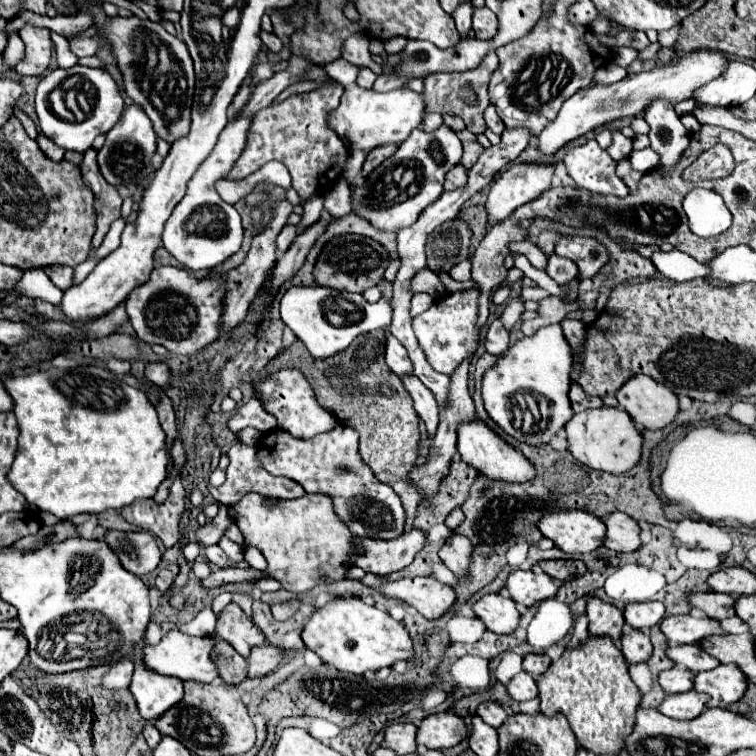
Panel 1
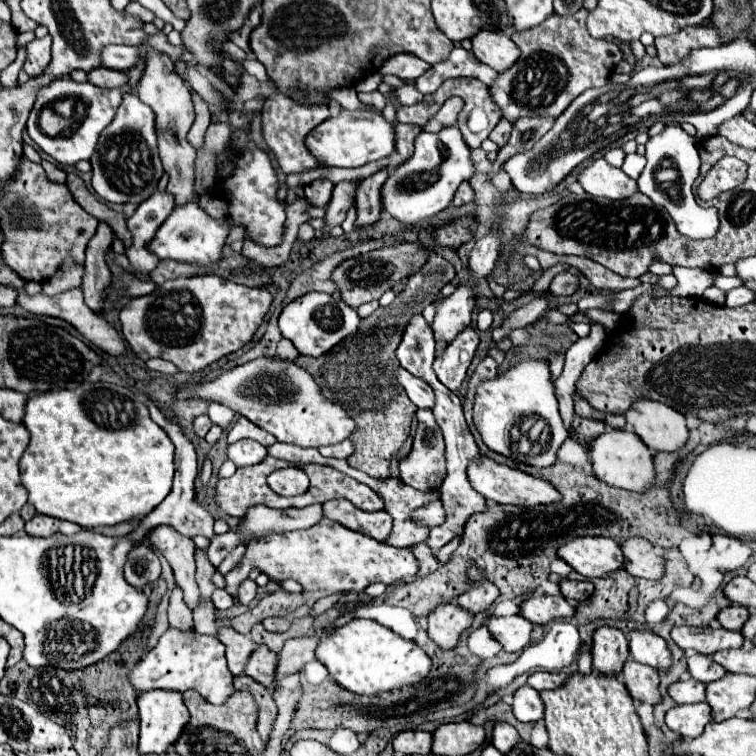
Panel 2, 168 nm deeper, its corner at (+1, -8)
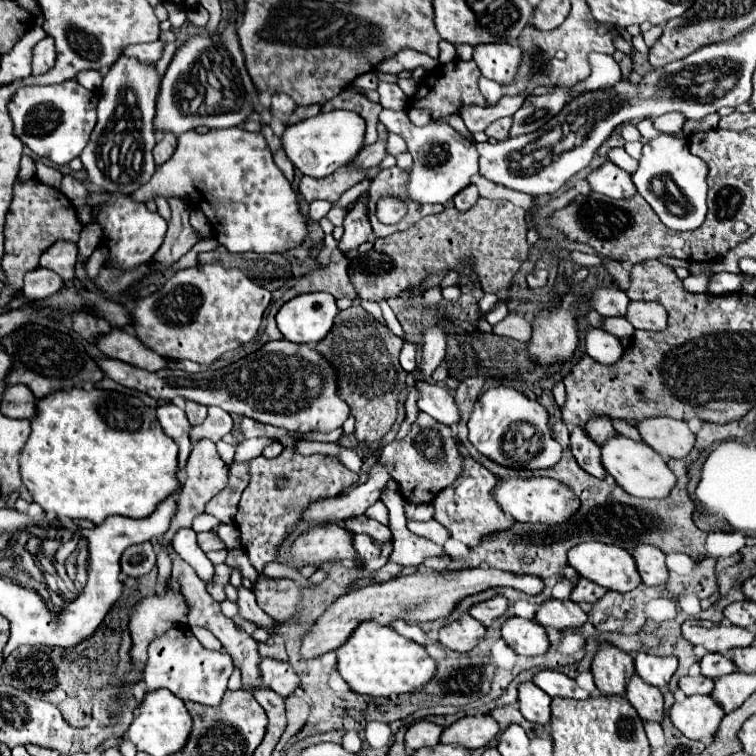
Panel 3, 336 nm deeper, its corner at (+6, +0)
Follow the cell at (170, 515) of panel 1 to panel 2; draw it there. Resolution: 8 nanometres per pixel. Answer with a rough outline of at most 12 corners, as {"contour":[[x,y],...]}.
{"contour":[[158,525],[148,543],[168,559],[184,603],[194,609],[194,541]]}

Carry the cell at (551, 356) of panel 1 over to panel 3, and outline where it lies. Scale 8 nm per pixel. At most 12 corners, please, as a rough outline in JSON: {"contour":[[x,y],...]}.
{"contour":[[511,387],[477,399],[469,441],[505,465],[505,433],[521,421],[541,435],[531,469],[557,465],[563,449],[549,433],[545,407]]}

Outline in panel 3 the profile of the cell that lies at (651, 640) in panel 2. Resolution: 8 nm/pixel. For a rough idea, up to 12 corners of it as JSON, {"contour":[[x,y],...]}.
{"contour":[[637,653],[635,669],[645,683],[665,687],[677,669],[675,657]]}

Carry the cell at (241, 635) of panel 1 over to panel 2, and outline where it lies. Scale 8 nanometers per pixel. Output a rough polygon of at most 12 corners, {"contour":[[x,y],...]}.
{"contour":[[256,645],[244,673],[270,687],[276,653]]}

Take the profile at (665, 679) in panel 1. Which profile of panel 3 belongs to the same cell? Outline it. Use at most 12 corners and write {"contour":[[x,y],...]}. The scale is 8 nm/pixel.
{"contour":[[681,677],[679,687],[685,695],[711,695],[713,681]]}

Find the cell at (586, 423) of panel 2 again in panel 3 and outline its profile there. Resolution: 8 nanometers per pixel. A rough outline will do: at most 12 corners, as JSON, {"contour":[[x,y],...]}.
{"contour":[[575,427],[571,451],[579,467],[605,479],[599,445]]}

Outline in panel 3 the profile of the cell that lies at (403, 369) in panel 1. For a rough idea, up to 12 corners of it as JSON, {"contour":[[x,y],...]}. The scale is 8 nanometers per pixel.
{"contour":[[417,381],[417,407],[453,427],[461,415],[453,395],[429,381]]}

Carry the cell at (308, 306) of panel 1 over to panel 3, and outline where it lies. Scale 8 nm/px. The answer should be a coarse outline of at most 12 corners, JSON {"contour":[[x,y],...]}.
{"contour":[[303,293],[279,309],[287,341],[317,345],[333,327],[333,295]]}

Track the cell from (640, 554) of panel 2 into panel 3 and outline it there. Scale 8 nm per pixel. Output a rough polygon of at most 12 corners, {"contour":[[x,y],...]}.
{"contour":[[637,545],[633,557],[645,585],[667,583],[665,553]]}

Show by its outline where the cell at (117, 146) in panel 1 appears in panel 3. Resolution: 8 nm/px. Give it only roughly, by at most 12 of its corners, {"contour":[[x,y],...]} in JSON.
{"contour":[[121,55],[81,153],[89,181],[131,195],[155,171],[161,77]]}

